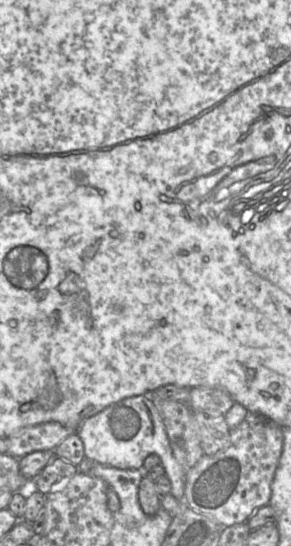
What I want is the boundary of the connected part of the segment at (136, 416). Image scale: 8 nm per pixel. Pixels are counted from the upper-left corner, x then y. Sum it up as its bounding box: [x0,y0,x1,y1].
[76,395,186,503]

